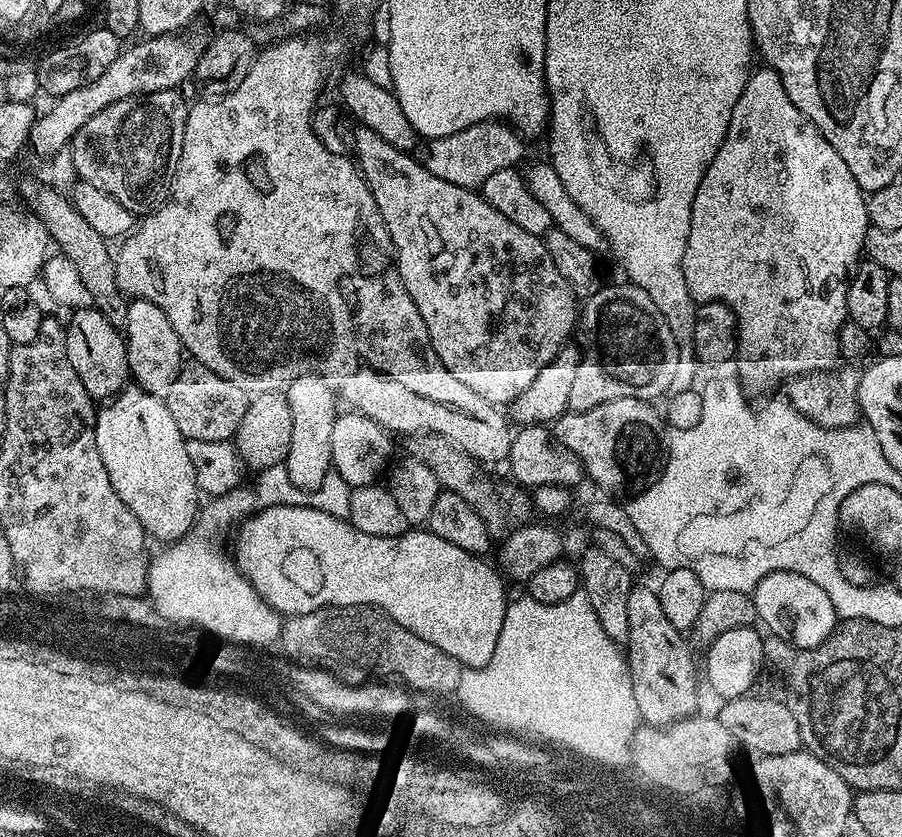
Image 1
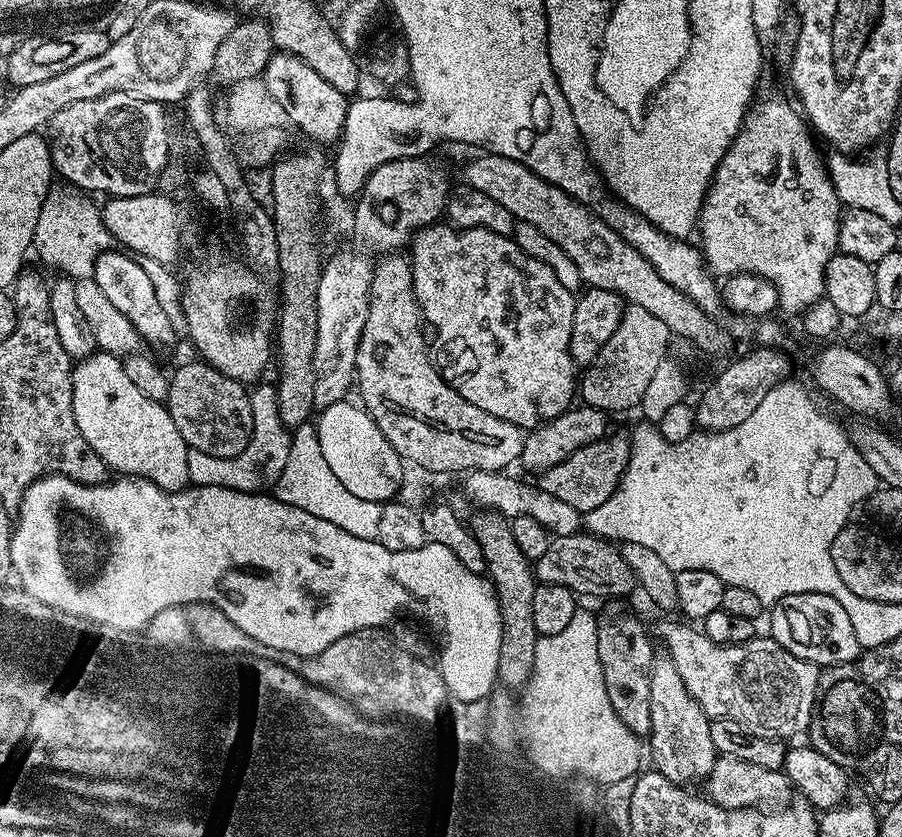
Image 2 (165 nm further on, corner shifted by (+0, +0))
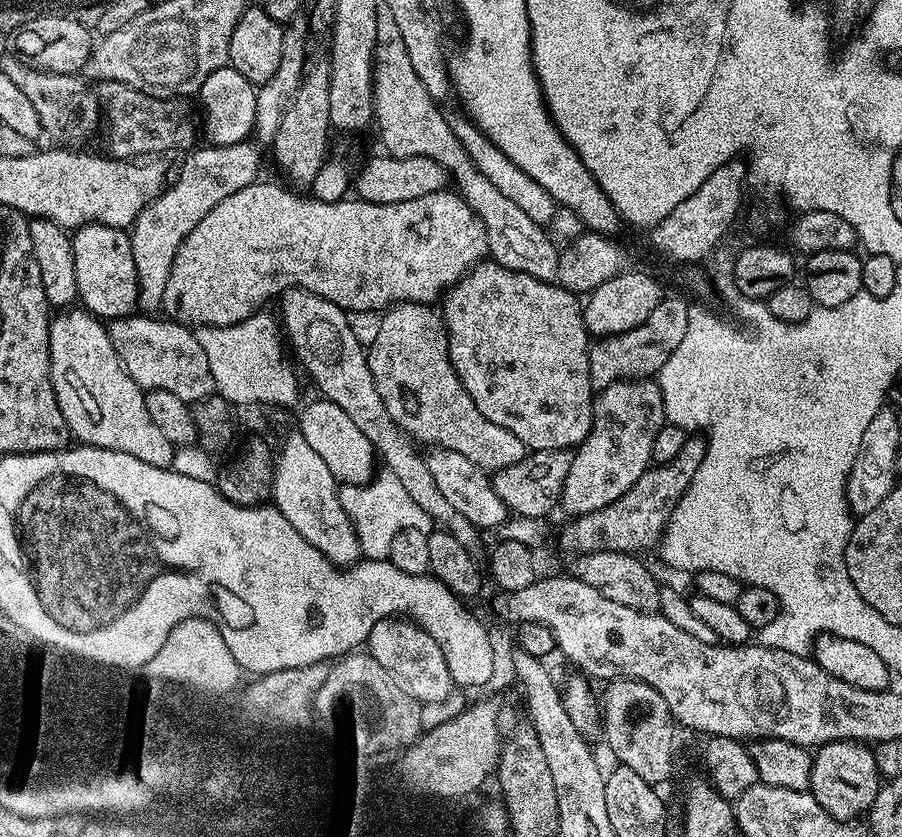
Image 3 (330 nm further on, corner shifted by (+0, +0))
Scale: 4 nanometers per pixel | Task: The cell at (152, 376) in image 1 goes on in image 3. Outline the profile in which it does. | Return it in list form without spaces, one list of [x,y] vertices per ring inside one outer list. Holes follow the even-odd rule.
[[[84,224],[72,236],[74,274],[78,278],[78,297],[88,300],[87,311],[111,322],[118,316],[131,316],[137,311],[139,278],[132,257],[131,238],[123,228],[101,224]]]

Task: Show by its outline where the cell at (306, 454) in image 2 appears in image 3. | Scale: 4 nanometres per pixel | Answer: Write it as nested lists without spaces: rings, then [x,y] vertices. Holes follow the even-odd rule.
[[[387,470],[377,471],[367,484],[341,487],[339,498],[348,522],[356,531],[361,553],[370,560],[389,559],[391,542],[401,529],[413,528],[427,533],[434,524],[426,510],[422,510],[422,506],[416,505],[410,494],[406,494],[402,482],[398,482],[398,478]]]

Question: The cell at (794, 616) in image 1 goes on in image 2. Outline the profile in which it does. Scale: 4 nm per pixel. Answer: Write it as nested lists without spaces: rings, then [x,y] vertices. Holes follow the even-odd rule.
[[[821,592],[794,594],[771,605],[770,616],[771,612],[771,639],[777,640],[783,648],[790,650],[790,654],[798,658],[817,666],[835,666],[848,664],[861,655],[862,649],[856,637],[854,622],[850,622],[850,614],[846,614],[842,602],[832,596]]]

